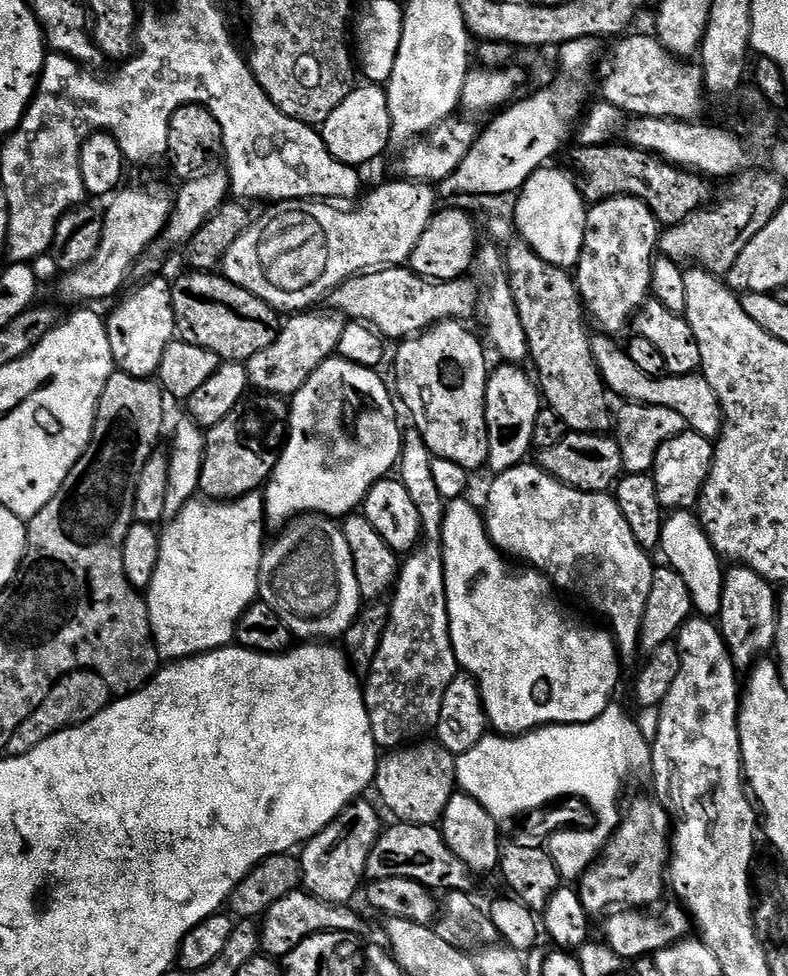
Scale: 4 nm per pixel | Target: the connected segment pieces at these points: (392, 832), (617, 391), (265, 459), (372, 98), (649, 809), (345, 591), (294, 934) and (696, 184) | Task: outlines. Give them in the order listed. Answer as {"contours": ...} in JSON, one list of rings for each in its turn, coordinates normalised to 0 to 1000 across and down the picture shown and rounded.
{"contours":[[[[499,843],[499,848],[489,847],[470,879],[464,881],[463,899],[468,903],[485,900],[520,900],[536,908],[549,912],[594,914],[598,911],[600,894],[571,871],[557,847],[546,845],[520,845]]],[[[758,347],[751,353],[751,361],[756,364],[756,374],[761,376],[761,386],[766,395],[778,407],[788,406],[788,411],[803,414],[824,414],[825,416],[845,416],[845,420],[857,420],[865,424],[869,435],[877,442],[891,445],[897,451],[907,452],[914,445],[914,438],[919,435],[916,416],[911,412],[911,404],[896,391],[892,383],[877,385],[826,385],[816,379],[810,379],[805,371],[797,366],[791,356],[780,352],[780,347]]],[[[325,404],[292,420],[292,424],[287,424],[277,436],[263,440],[264,453],[256,473],[254,504],[265,512],[280,514],[329,505],[345,491],[345,484],[360,461],[367,425],[364,409]]],[[[453,88],[448,90],[439,105],[419,117],[409,129],[409,138],[419,145],[421,160],[443,170],[458,170],[477,164],[496,149],[495,111],[491,108],[491,96],[482,88]]],[[[831,819],[807,820],[766,866],[764,876],[735,899],[739,928],[744,928],[749,936],[770,935],[788,928],[797,932],[826,931],[844,921],[849,884],[849,837]]],[[[392,527],[372,532],[359,542],[357,553],[350,553],[335,563],[330,577],[329,614],[371,647],[381,658],[426,658],[444,645],[459,626],[459,612],[454,605],[454,588],[444,559],[439,556],[435,540],[425,532]]],[[[385,912],[365,915],[348,924],[332,940],[329,948],[331,972],[346,982],[359,982],[373,973],[373,969],[378,969],[378,965],[388,965],[388,961],[398,957],[457,955],[462,951],[462,943],[449,931],[451,929],[434,926],[415,926]]],[[[796,147],[732,151],[730,155],[726,160],[726,168],[731,171],[730,189],[747,210],[761,209],[780,201],[803,201],[825,211],[839,231],[852,232],[864,230],[871,222],[887,217],[905,204],[904,193],[898,190],[902,188],[895,181],[859,172],[857,168]]]]}

